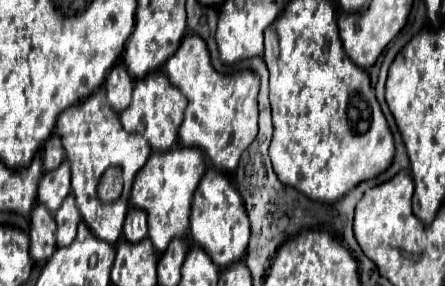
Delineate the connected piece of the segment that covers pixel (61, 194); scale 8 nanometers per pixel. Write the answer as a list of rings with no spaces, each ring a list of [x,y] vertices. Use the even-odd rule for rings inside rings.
[[[64,161],[56,171],[48,171],[42,175],[40,185],[38,185],[38,201],[46,205],[50,213],[54,213],[62,201],[70,195],[70,167],[68,161]]]

